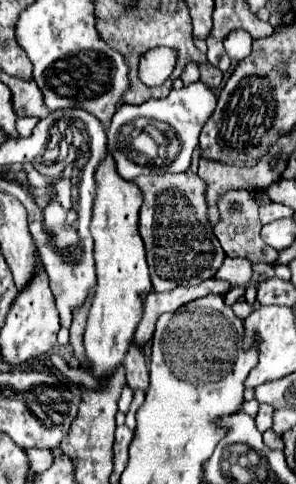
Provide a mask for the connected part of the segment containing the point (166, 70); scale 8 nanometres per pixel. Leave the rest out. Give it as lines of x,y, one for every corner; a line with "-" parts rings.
156,47
150,49
140,59
138,77
142,79
142,83
146,83
150,87
162,85
172,75
176,59
177,53
172,48

